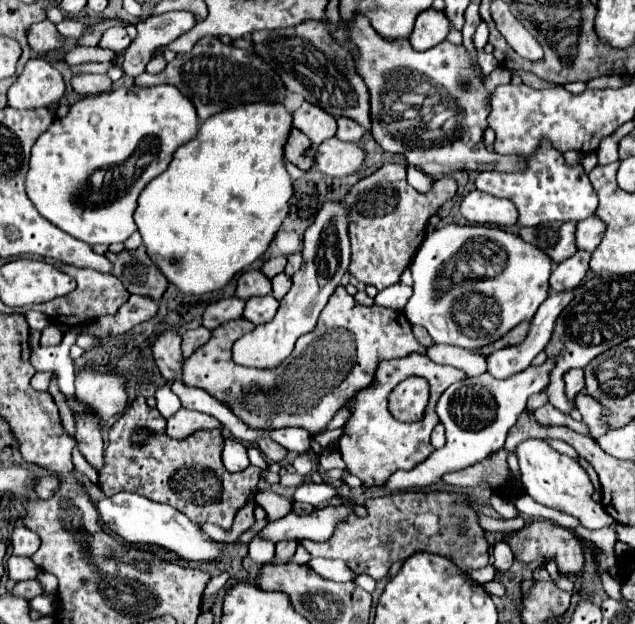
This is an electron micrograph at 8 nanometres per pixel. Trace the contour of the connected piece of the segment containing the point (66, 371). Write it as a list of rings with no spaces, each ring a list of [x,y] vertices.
[[[73,327],[56,347],[36,347],[31,350],[30,362],[36,365],[36,371],[53,371],[58,377],[61,377],[59,388],[68,399],[75,397],[74,360],[70,357],[70,347],[80,334],[80,328]]]

